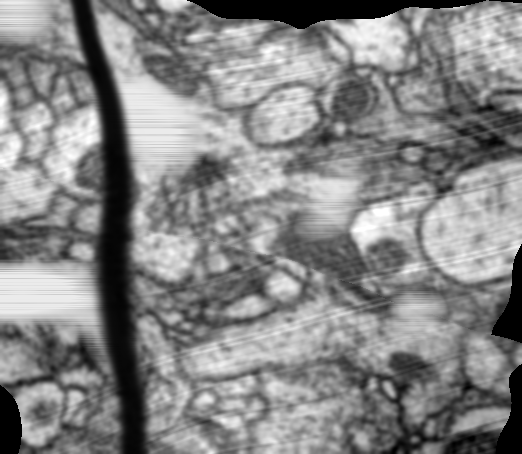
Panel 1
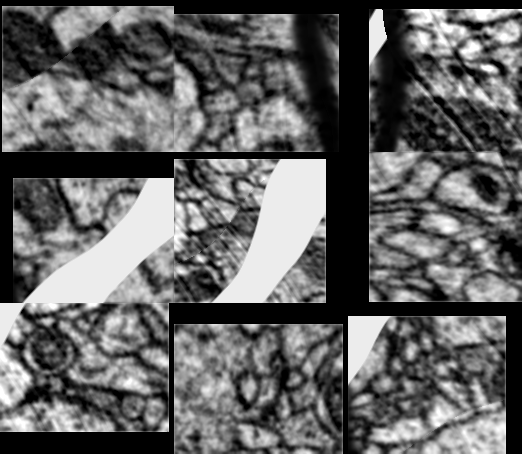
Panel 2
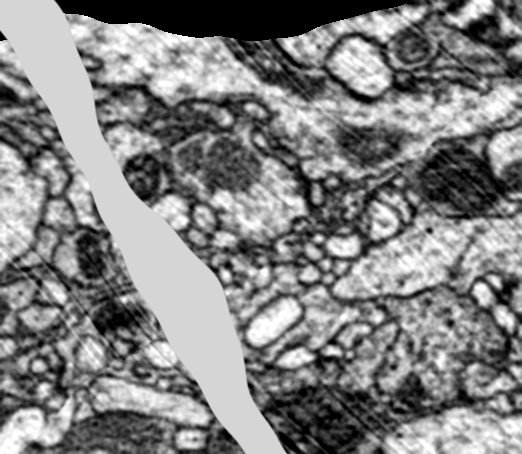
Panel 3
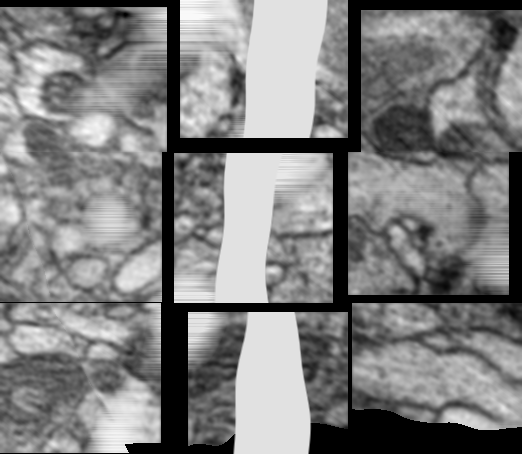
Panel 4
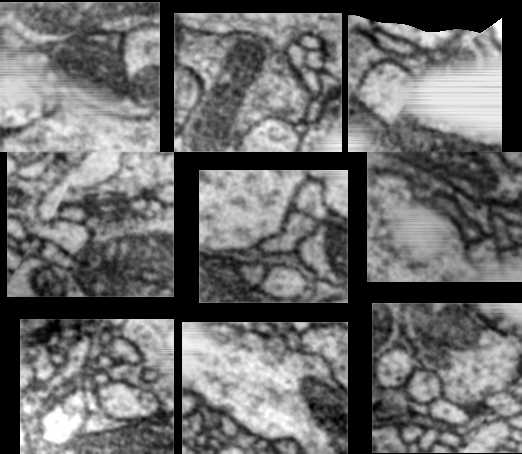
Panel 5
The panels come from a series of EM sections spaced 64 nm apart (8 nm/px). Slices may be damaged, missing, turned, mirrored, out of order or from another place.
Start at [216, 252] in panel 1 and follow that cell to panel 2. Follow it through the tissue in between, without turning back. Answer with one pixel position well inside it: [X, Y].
[387, 384]

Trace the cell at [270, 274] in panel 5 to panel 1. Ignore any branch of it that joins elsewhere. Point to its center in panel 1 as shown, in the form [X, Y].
[82, 250]

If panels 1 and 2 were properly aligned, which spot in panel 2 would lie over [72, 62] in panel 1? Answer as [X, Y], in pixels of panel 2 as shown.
[267, 51]

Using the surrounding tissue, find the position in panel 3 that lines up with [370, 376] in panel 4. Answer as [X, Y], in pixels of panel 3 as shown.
[425, 447]

